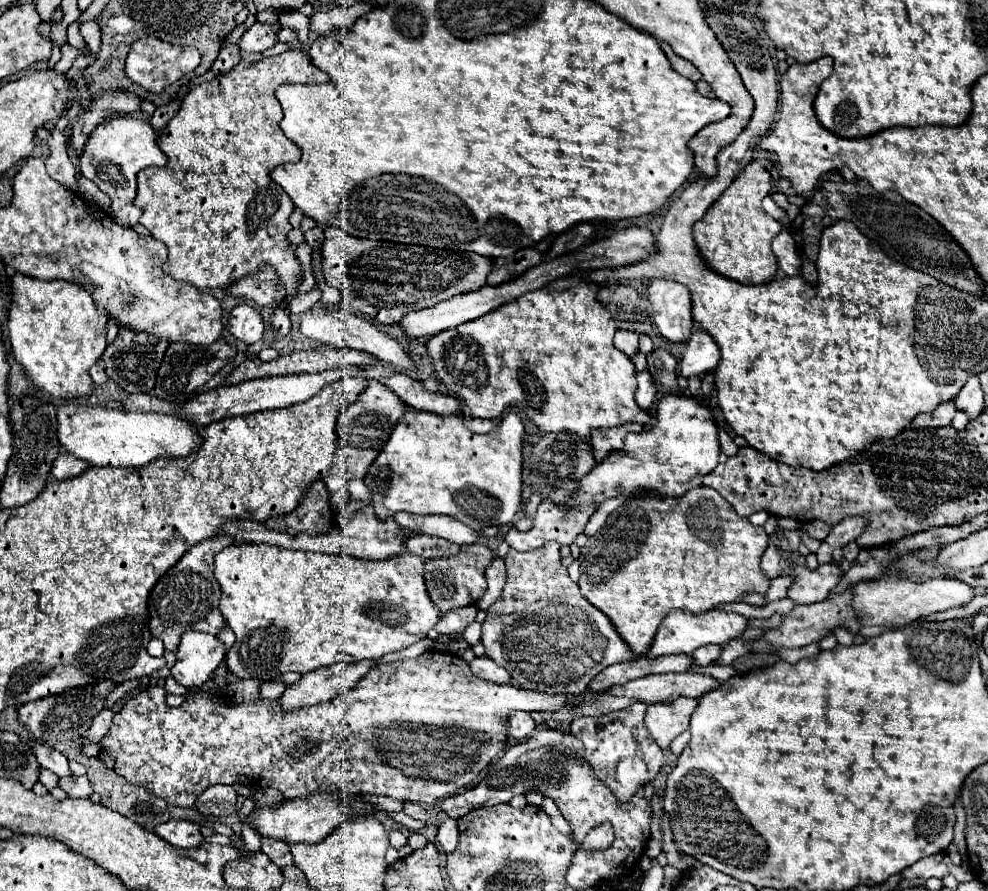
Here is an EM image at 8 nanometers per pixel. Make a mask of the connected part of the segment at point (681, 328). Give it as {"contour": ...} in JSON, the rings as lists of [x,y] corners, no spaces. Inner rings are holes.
{"contour":[[[651,279],[647,285],[647,297],[651,301],[653,321],[659,333],[673,343],[689,341],[695,329],[689,289],[677,281]]]}

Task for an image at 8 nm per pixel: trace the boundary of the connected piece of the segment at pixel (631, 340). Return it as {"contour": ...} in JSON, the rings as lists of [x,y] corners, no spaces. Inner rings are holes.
{"contour":[[[619,329],[619,331],[615,333],[615,347],[617,347],[619,351],[623,351],[625,355],[629,355],[629,357],[633,357],[633,355],[639,351],[637,341],[639,341],[639,335],[633,333],[633,331]]]}

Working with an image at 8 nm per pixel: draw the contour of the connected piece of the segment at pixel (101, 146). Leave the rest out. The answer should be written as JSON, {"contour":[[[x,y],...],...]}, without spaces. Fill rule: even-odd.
{"contour":[[[111,117],[107,125],[101,125],[95,129],[95,133],[91,133],[79,167],[81,175],[91,179],[103,193],[111,197],[113,202],[108,215],[124,227],[134,227],[141,217],[141,209],[133,203],[137,195],[137,173],[145,167],[163,167],[165,163],[167,157],[163,157],[163,151],[157,147],[155,131],[147,121],[133,117]]]}

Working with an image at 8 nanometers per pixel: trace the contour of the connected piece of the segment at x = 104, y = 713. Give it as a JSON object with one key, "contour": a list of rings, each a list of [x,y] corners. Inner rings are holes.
{"contour":[[[110,708],[103,709],[93,718],[89,729],[82,736],[89,739],[92,743],[98,744],[109,730],[113,715],[114,713]]]}

